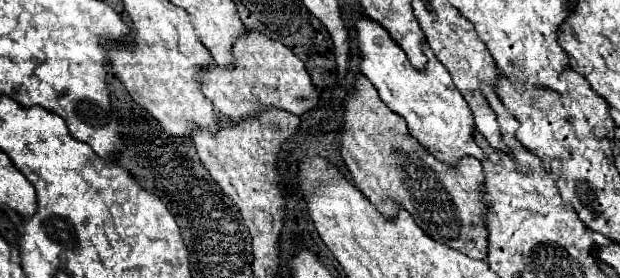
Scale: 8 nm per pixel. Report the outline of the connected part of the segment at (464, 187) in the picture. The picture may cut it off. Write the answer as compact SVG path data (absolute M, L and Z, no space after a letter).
M362 75L358 77L350 99L344 103L344 119L346 125L342 127L340 145L346 167L352 175L354 185L386 219L394 219L398 215L398 207L404 207L414 217L416 225L434 241L458 249L472 259L488 257L488 231L484 223L488 205L484 201L486 181L480 161L474 161L474 157L466 157L466 161L458 163L458 169L448 169L448 165L442 165L436 157L430 157L430 153L426 153L426 149L422 149L422 145L418 145L418 141L410 137L406 121L384 105L374 85L370 85L370 81Z

